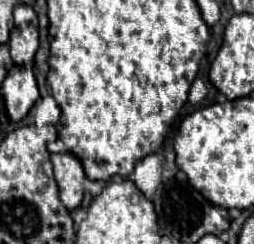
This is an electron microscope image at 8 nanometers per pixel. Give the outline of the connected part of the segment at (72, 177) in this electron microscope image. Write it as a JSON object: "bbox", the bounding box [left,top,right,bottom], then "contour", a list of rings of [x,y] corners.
{"bbox":[50,154,84,210],"contour":[[[52,154],[50,156],[54,166],[54,178],[60,190],[60,200],[68,210],[74,210],[82,202],[84,194],[84,170],[76,156],[72,154]]]}

